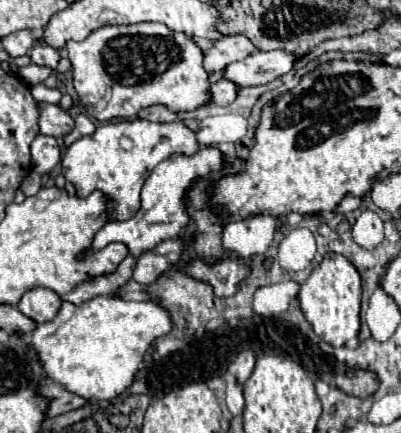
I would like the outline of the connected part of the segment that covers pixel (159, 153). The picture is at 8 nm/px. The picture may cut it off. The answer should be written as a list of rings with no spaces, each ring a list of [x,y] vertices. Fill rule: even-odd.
[[[144,119],[108,121],[98,125],[98,129],[92,135],[82,137],[68,147],[62,159],[62,173],[66,181],[70,181],[76,187],[78,197],[86,197],[96,189],[104,191],[112,201],[108,207],[110,221],[130,219],[130,215],[134,215],[140,207],[140,191],[144,187],[144,181],[154,171],[154,167],[174,153],[192,155],[194,151],[198,151],[198,147],[200,145],[196,133],[182,121],[172,123],[150,123]]]

